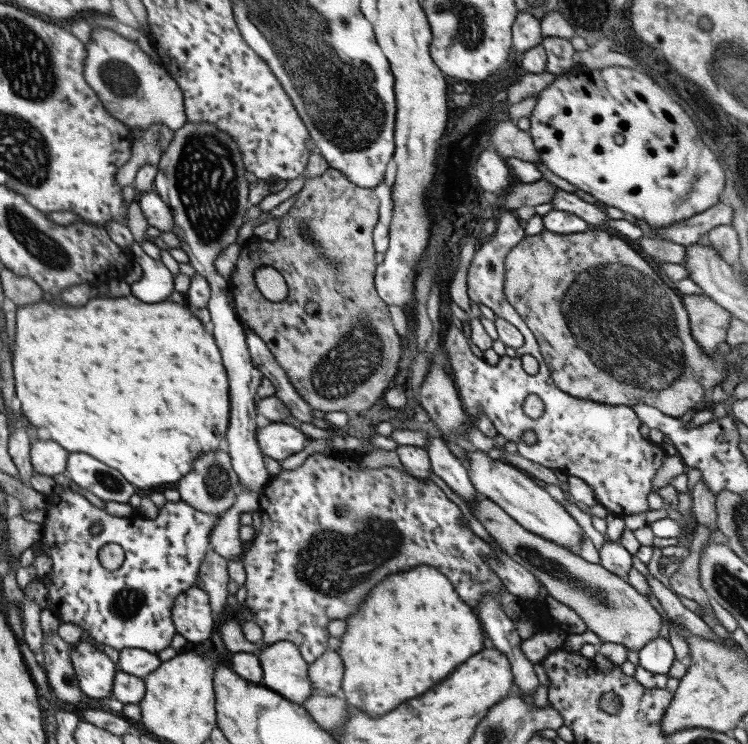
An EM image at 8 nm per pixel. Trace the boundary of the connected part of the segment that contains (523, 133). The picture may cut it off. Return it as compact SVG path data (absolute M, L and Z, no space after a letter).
M511 120L495 126L491 134L491 148L495 148L501 154L501 158L517 158L523 162L541 164L531 134L527 130L521 130Z

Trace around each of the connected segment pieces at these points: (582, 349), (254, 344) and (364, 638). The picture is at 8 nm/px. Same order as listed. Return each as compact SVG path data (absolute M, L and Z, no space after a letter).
M543 230L535 236L523 236L523 240L515 244L505 258L503 294L505 294L505 302L521 316L521 320L533 332L537 340L537 350L541 352L555 386L579 400L591 400L607 406L629 406L629 408L633 408L635 404L647 404L667 416L681 418L687 410L697 410L699 404L703 402L705 392L711 390L725 376L725 364L717 360L717 354L713 352L713 356L707 356L693 340L693 334L689 332L687 310L683 308L683 300L677 294L677 290L671 290L665 282L661 282L659 274L629 246L627 240L621 240L619 236L615 238L601 230L587 230L581 234L551 234Z
M245 328L245 338L247 338L247 346L249 346L249 354L253 364L263 372L263 376L275 386L275 398L279 398L295 418L299 418L301 422L311 424L313 418L313 408L301 398L301 394L293 388L293 384L289 382L285 370L275 362L273 354L269 352L269 348L265 346L265 342L251 330Z
M415 566L403 574L393 574L369 590L363 606L347 618L347 632L341 636L337 650L343 662L341 690L349 708L379 718L397 710L401 702L425 694L437 682L443 682L467 658L485 650L483 626L471 606L467 606L455 592L453 584L431 566Z

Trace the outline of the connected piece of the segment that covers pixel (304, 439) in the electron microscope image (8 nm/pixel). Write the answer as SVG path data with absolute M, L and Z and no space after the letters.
M273 422L265 428L257 430L257 446L261 448L265 458L275 458L283 462L287 456L301 452L309 442L309 436L303 434L301 430L283 424L283 422Z

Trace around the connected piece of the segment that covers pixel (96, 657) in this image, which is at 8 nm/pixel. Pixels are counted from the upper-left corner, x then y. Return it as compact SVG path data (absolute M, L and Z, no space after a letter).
M79 642L71 650L71 666L75 668L79 690L93 698L103 700L113 696L113 680L117 674L117 666L93 646Z

